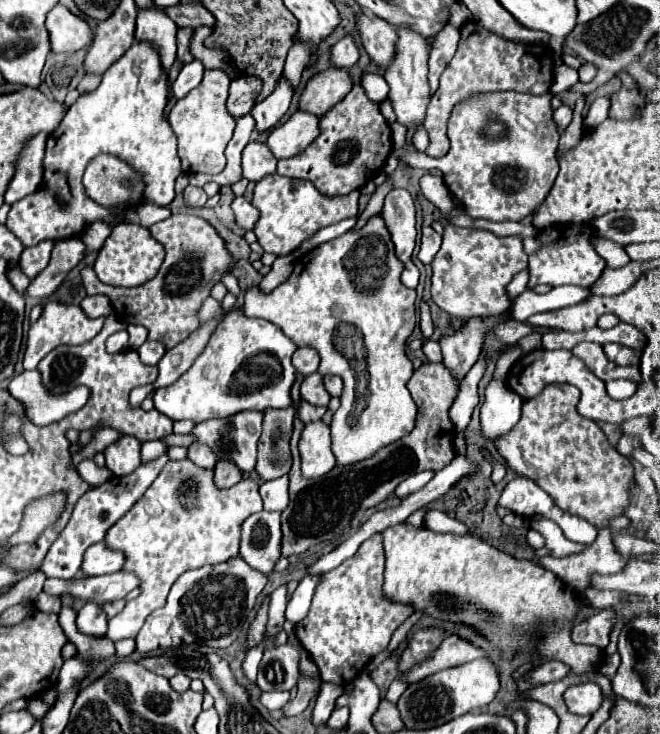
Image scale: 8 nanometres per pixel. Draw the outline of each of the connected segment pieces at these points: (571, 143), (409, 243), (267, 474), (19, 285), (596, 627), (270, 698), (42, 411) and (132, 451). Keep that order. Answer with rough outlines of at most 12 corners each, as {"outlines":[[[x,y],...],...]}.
{"outlines":[[[585,97],[573,110],[570,125],[560,136],[557,154],[571,150],[582,135],[582,111]],[[408,190],[386,194],[380,216],[404,262],[402,284],[416,288],[416,206]],[[294,408],[264,412],[256,472],[290,472]],[[18,268],[8,270],[12,286],[24,294],[30,278]],[[600,610],[572,630],[572,640],[606,648],[616,610]],[[288,692],[262,694],[268,710],[280,710],[290,700]],[[38,370],[14,376],[8,392],[40,428],[78,412],[86,386],[54,394]],[[126,434],[104,450],[106,468],[126,476],[140,464],[140,440]]]}

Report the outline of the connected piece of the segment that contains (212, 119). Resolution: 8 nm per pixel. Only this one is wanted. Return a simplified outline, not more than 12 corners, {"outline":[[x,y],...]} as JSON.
{"outline":[[206,70],[168,122],[186,174],[220,174],[230,78]]}

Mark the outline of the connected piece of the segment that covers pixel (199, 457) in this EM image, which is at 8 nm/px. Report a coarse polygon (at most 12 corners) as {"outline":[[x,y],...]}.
{"outline":[[192,444],[188,458],[204,468],[214,468],[218,454],[204,444]]}

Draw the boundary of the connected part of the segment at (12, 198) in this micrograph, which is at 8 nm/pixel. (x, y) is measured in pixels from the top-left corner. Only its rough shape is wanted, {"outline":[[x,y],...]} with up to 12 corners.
{"outline":[[40,132],[18,160],[6,204],[36,192],[48,134]]}

